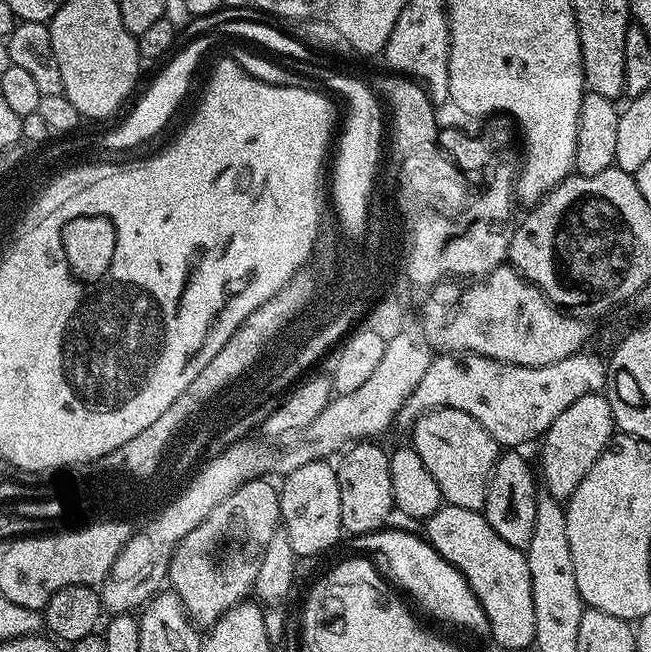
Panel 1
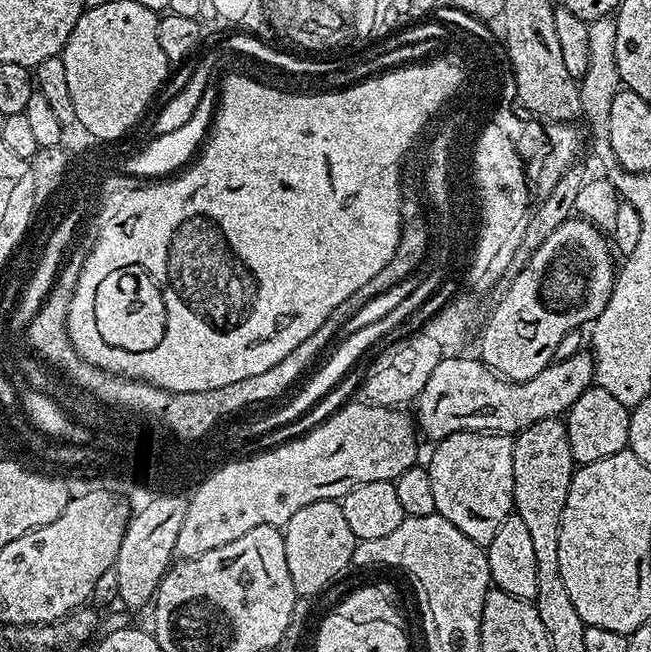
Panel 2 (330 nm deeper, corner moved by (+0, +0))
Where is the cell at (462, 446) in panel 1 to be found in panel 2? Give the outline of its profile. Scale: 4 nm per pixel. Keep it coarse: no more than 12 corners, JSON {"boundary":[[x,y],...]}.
{"boundary":[[455,432],[426,461],[436,513],[487,546],[513,515],[513,437]]}

